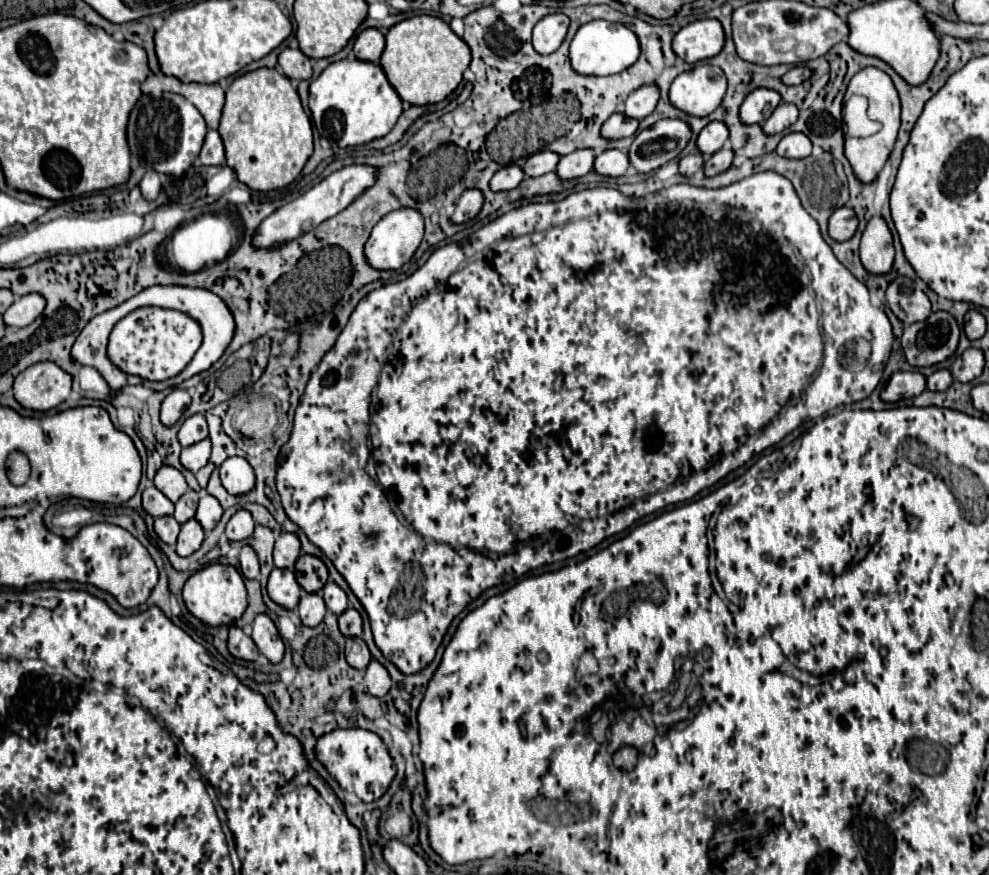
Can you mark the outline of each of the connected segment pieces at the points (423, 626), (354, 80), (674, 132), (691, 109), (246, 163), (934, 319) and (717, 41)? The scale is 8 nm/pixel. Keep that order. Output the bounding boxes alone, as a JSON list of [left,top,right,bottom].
[[276,171,894,673],[308,59,402,147],[628,119,692,173],[670,65,726,117],[218,67,312,191],[900,311,958,367],[672,19,724,63]]

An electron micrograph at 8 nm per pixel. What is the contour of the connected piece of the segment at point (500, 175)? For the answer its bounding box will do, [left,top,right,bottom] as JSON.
[490,165,526,191]

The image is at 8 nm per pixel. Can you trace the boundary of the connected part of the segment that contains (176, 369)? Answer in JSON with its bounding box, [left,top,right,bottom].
[108,307,202,381]

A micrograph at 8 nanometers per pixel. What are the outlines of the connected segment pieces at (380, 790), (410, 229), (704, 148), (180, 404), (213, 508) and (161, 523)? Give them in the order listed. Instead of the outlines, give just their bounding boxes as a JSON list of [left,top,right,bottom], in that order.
[[316,729,396,803],[366,207,424,269],[696,121,730,157],[160,389,190,425],[196,493,224,531],[154,515,180,545]]

